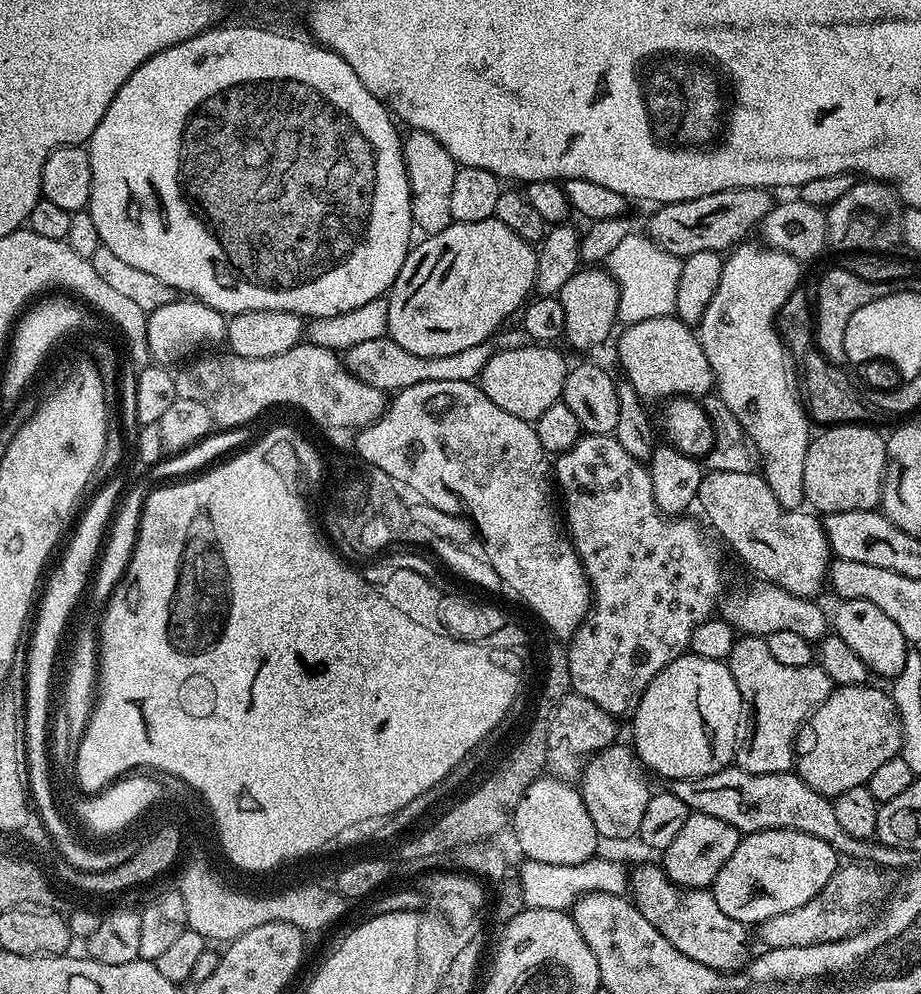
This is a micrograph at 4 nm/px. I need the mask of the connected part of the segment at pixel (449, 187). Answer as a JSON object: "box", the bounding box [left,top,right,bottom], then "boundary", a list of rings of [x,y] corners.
{"box":[403,130,458,236],"boundary":[[[415,130],[403,137],[404,165],[408,171],[408,185],[412,195],[412,222],[421,228],[424,236],[433,236],[454,223],[450,214],[450,193],[454,191],[454,178],[458,171],[456,159],[434,138]]]}

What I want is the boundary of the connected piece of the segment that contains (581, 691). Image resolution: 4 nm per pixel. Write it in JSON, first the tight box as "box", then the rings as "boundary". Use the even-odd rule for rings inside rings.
{"box":[554,435,725,718],"boundary":[[[581,435],[579,442],[573,448],[559,453],[555,457],[554,480],[558,485],[559,495],[560,492],[564,495],[562,512],[566,517],[567,535],[570,537],[572,545],[576,547],[576,553],[584,567],[588,585],[592,588],[592,606],[588,610],[588,616],[580,623],[578,630],[566,644],[570,682],[572,683],[571,691],[579,698],[588,698],[590,702],[594,702],[596,706],[612,717],[628,718],[635,712],[646,686],[650,686],[650,682],[654,682],[656,675],[670,662],[674,662],[679,656],[683,656],[689,651],[692,632],[695,628],[713,619],[718,608],[718,601],[725,591],[724,568],[720,565],[720,552],[708,541],[709,533],[707,531],[704,533],[700,529],[701,521],[699,519],[697,519],[698,521],[688,520],[687,515],[670,517],[658,510],[658,506],[654,502],[654,490],[647,467],[641,461],[630,458],[630,454],[626,454],[622,442],[618,442],[615,435]]]}

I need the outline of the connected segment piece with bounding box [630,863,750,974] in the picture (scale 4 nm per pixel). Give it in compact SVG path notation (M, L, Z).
M659 863L640 864L630 872L630 899L642 918L646 918L674 950L682 950L686 958L694 958L694 962L702 962L702 966L710 966L710 970L729 974L740 971L748 963L749 929L742 922L726 918L711 891L679 888L668 879Z

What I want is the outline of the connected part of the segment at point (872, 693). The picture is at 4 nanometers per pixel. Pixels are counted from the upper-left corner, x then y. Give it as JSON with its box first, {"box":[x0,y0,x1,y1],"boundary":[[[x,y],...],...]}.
{"box":[829,685,903,798],"boundary":[[[869,685],[838,686],[829,695],[832,700],[832,798],[852,788],[865,785],[870,775],[874,774],[883,762],[899,755],[903,747],[903,732],[896,704],[893,703],[889,693],[885,691],[883,693],[872,687]]]}

